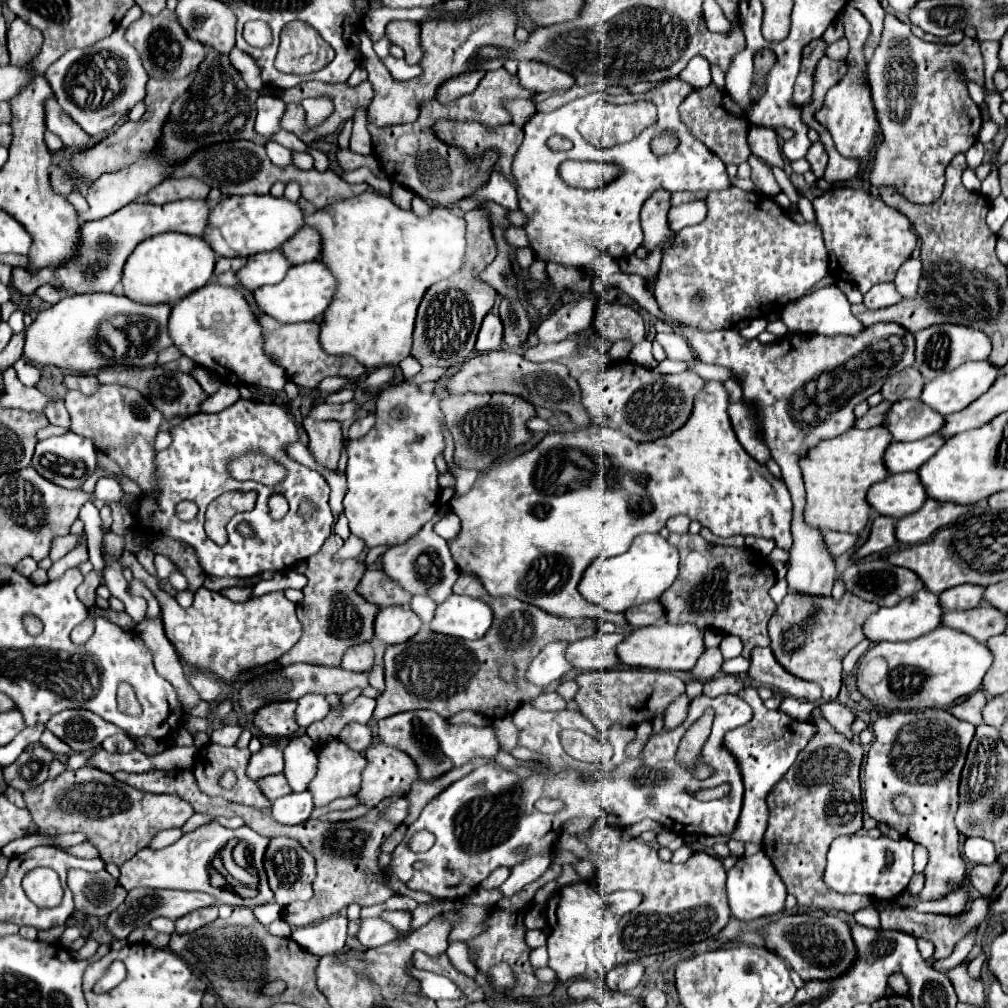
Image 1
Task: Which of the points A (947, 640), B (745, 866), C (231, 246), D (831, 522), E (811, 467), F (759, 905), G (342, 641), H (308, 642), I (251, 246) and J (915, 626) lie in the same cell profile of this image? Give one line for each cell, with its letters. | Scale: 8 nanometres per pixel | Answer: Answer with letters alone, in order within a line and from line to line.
A
B F
C I
D E
G H
J

